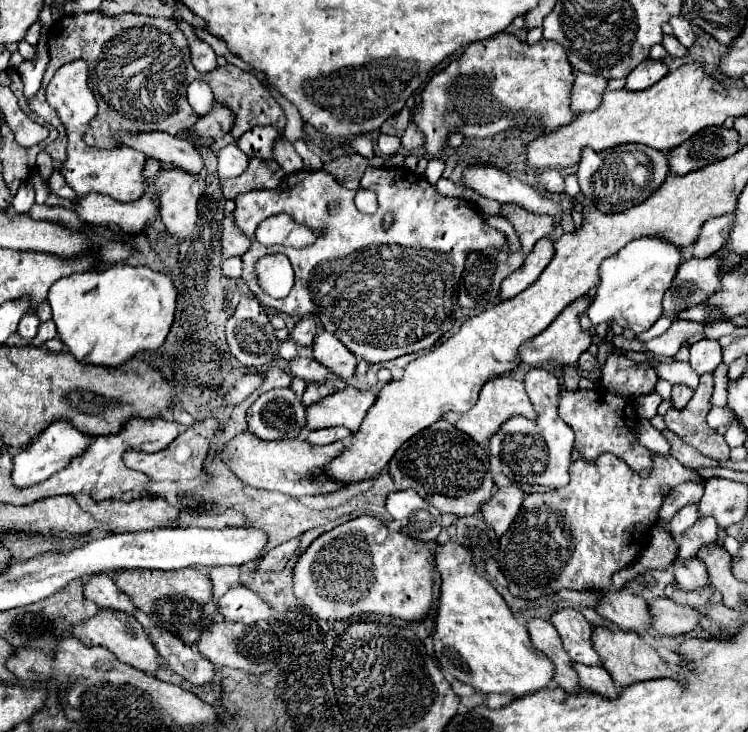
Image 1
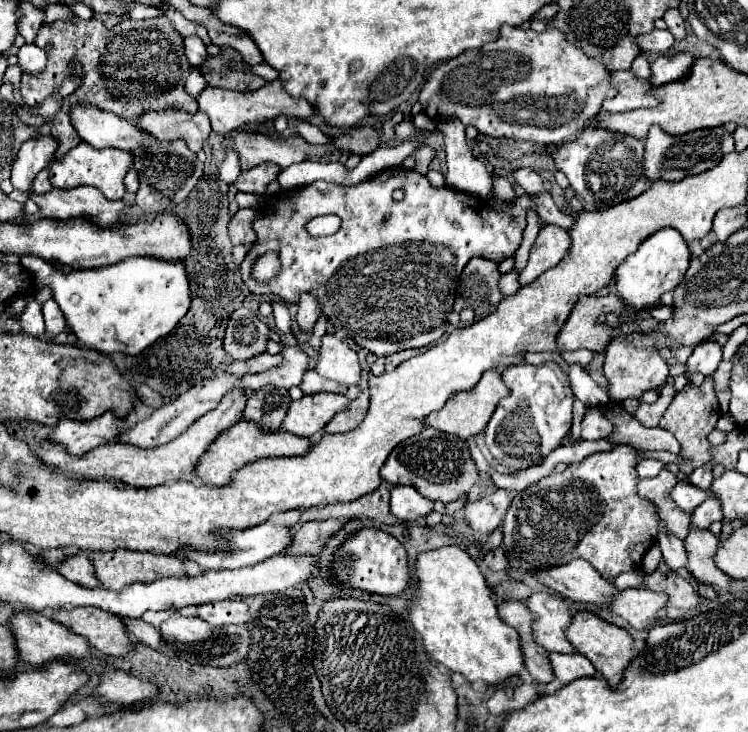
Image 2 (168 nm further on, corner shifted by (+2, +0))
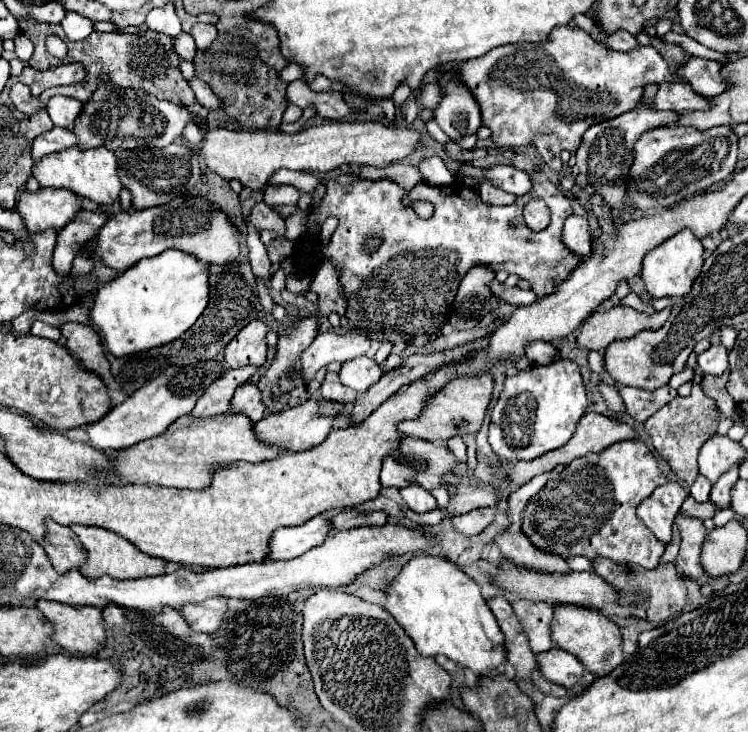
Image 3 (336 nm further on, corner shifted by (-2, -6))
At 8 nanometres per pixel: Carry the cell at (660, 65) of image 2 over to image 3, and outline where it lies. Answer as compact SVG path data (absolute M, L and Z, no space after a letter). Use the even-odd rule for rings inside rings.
M690 58L684 66L678 68L678 74L692 84L694 92L702 96L718 96L728 88L728 82L722 78L722 64L706 58Z

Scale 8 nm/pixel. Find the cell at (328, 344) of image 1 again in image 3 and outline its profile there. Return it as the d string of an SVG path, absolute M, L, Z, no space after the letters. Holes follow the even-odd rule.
M360 356L342 364L340 380L344 386L354 388L356 392L366 392L372 384L376 384L382 378L382 374L382 368L372 358Z

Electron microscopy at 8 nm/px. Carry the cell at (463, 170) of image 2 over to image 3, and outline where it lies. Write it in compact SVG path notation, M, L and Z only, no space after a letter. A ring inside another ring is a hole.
M444 66L436 74L442 88L442 100L434 110L434 120L452 138L462 138L478 132L482 126L482 116L474 94L462 84L458 76L458 66Z

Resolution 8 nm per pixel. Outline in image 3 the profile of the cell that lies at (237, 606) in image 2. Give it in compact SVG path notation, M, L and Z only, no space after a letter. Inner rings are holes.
M210 598L204 604L186 604L180 610L182 618L190 624L194 632L212 634L220 628L224 614L226 614L226 600L224 598Z

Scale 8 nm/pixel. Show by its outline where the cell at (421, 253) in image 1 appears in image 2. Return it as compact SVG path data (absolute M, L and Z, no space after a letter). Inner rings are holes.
M402 166L386 168L354 186L338 186L318 180L308 186L284 190L284 194L280 192L256 214L252 222L256 242L240 264L240 272L246 288L256 296L278 296L278 300L286 304L296 304L300 294L314 294L322 314L338 332L346 330L346 338L350 338L362 350L368 350L376 356L388 356L410 348L430 346L446 334L448 314L454 306L456 282L462 268L474 256L484 256L494 262L502 262L504 258L512 256L520 246L522 230L526 226L526 212L530 208L534 208L532 198L522 196L512 202L506 212L498 214L488 206L486 200L480 202L480 198L472 198L470 194L456 192L452 188L436 190L430 186L426 176ZM396 188L404 190L404 198L400 202L392 200L392 192ZM320 214L340 216L340 230L326 238L312 238L306 234L304 224ZM388 214L390 220L384 222L384 216ZM264 252L280 254L282 272L276 278L276 288L272 284L258 286L250 276L252 260Z

